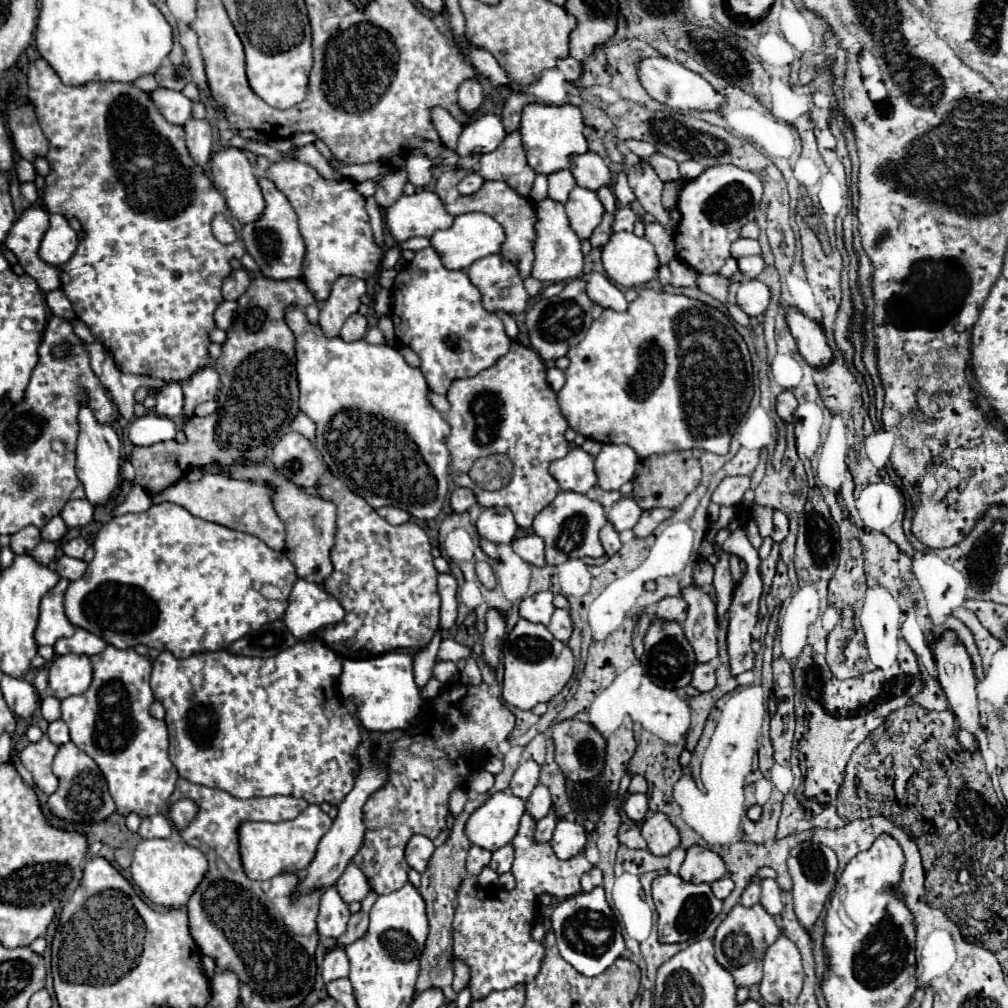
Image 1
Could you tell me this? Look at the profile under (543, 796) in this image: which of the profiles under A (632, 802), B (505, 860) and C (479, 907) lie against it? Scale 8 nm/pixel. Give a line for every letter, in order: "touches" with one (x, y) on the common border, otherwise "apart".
A: apart
B: apart
C: touches (531, 814)

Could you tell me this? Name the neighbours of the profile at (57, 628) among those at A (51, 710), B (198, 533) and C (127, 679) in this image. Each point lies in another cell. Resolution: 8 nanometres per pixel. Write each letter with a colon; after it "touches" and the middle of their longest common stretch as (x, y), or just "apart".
A: apart
B: touches (63, 608)
C: apart

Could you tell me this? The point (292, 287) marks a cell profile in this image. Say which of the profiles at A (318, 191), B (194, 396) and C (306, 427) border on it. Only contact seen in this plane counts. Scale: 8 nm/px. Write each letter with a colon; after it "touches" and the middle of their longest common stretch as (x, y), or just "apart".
A: touches (309, 289)
B: touches (219, 379)
C: touches (292, 420)

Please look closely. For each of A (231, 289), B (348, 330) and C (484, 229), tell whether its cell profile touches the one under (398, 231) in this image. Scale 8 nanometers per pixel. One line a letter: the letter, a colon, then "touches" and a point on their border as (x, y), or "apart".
A: apart
B: apart
C: touches (444, 228)

